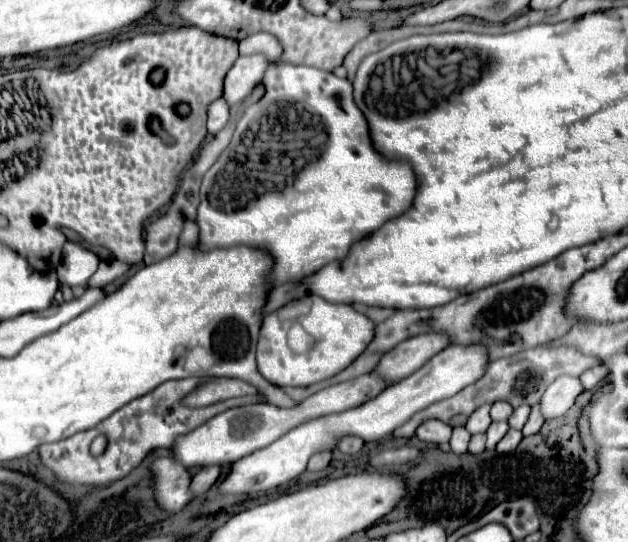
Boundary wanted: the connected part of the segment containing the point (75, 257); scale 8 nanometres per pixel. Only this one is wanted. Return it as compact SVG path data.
M65 242L63 254L61 254L61 264L57 266L59 282L67 286L83 286L89 282L89 278L95 274L99 264L99 256L93 254L91 250L75 244L75 242Z

